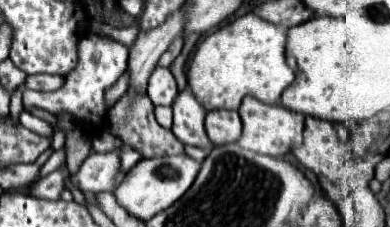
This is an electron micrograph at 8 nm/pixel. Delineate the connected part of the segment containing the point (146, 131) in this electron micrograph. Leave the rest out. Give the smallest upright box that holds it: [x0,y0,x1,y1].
[108,94,184,158]

